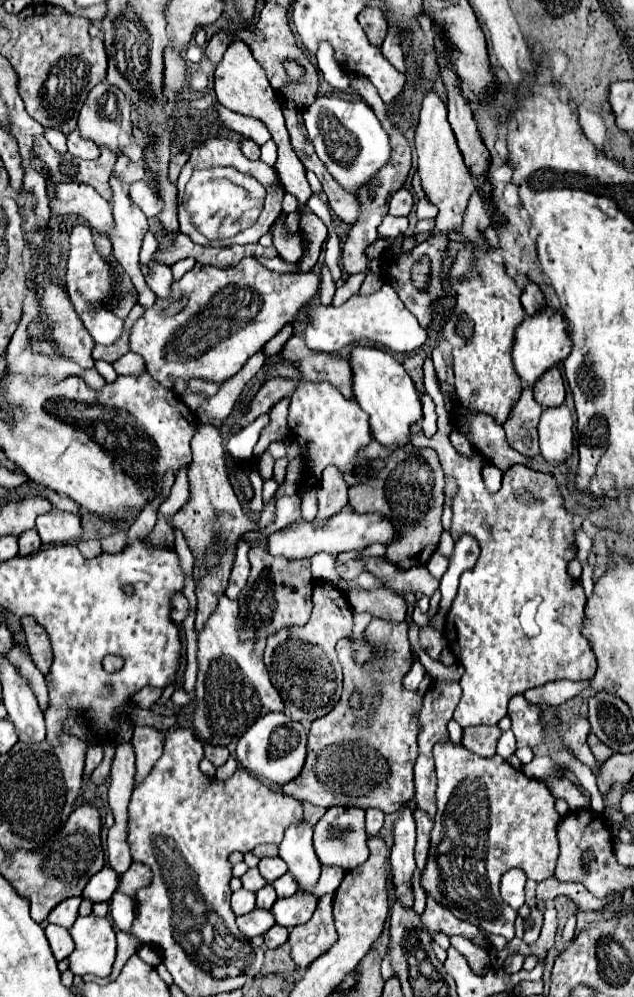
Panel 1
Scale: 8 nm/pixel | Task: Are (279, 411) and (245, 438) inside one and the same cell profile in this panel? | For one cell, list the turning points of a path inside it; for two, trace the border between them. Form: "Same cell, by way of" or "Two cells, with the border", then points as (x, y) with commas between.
Two cells, with the border (252, 459), (253, 450), (256, 446), (257, 440), (259, 439), (261, 432), (269, 425), (269, 414)

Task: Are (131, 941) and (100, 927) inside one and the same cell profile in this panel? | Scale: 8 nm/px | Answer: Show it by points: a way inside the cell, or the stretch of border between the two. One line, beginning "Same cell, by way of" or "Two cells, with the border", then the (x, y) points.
Two cells, with the border (82, 976), (86, 974), (92, 974), (101, 978), (110, 976), (112, 967), (116, 959), (117, 952), (117, 940), (115, 932), (116, 930)

